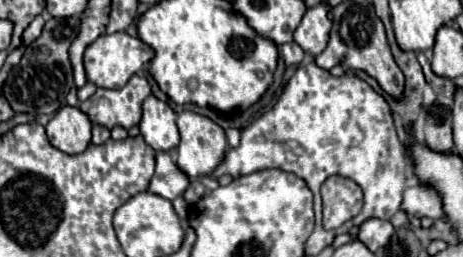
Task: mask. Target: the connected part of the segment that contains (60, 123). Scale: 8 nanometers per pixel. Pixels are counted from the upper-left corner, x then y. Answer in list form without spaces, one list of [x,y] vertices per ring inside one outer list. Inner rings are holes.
[[[63,106],[47,122],[49,142],[67,154],[81,154],[91,142],[91,120],[79,106]]]

